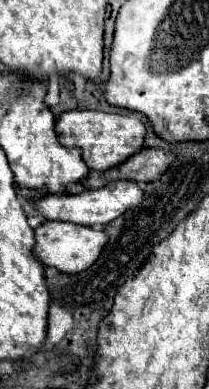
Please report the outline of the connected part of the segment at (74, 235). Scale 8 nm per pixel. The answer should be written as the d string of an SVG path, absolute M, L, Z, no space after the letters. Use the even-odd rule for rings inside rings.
M43 222L35 230L35 254L45 266L53 266L61 272L75 274L81 270L87 270L95 260L101 256L103 248L107 246L107 232L105 230L95 230L91 226L79 226L71 222Z

